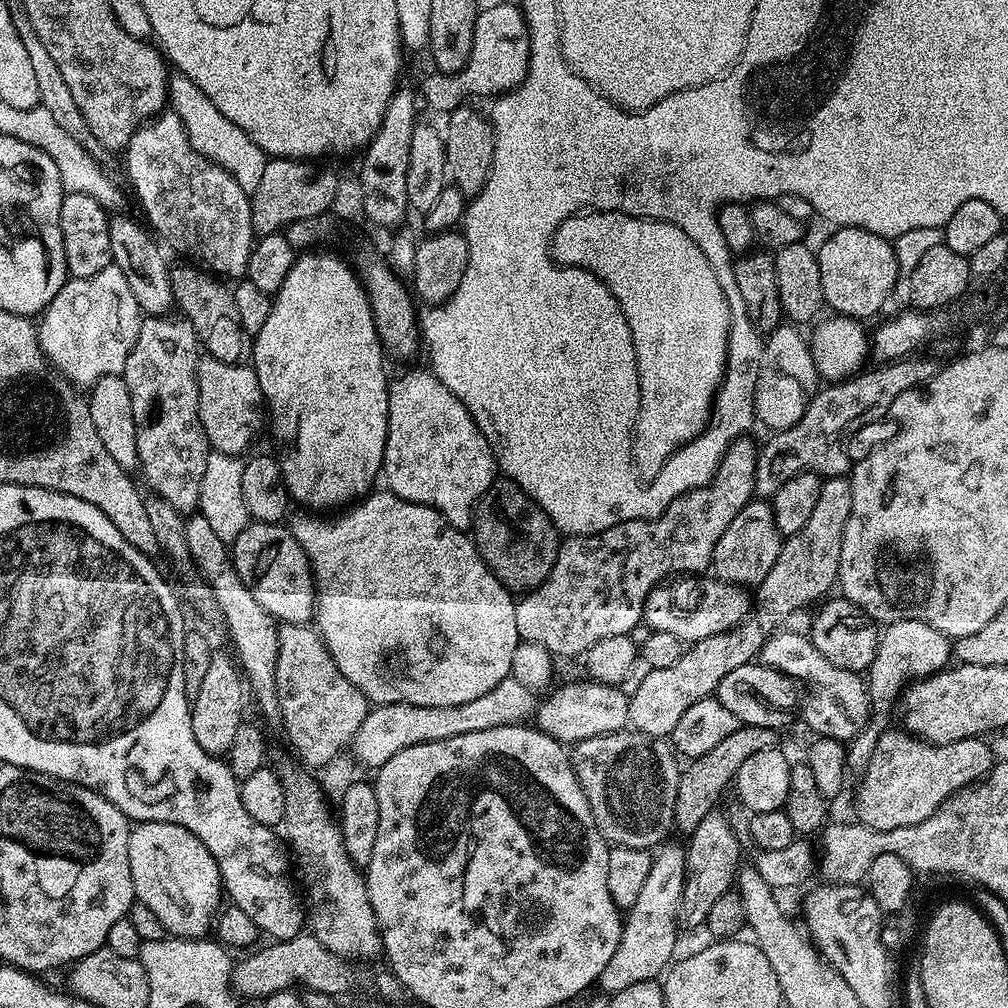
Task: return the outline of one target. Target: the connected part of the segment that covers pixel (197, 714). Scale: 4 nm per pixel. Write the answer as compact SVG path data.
M220 650L213 651L210 666L206 669L206 679L202 681L198 694L190 700L194 739L202 750L218 757L228 753L234 742L234 734L238 734L238 726L245 719L246 682L237 661L229 653L228 656Z

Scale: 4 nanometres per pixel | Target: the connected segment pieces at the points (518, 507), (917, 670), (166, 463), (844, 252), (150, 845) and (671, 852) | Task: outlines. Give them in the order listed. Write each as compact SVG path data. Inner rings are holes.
M507 478L493 480L482 494L472 517L470 536L488 569L513 594L527 594L548 579L562 543L551 518Z
M893 620L885 628L888 629L879 633L880 641L876 647L874 662L866 673L868 703L873 713L888 712L891 708L893 711L909 682L923 680L925 676L932 676L935 672L943 672L954 656L953 641L926 622Z
M145 315L140 321L138 338L126 358L122 373L130 390L130 406L133 410L138 448L138 472L144 475L155 495L161 496L174 510L181 514L192 514L200 507L202 474L206 474L206 458L210 451L208 439L198 418L198 384L196 382L196 362L198 341L190 324L184 318L171 320L171 315Z
M837 227L833 232L836 233L826 237L824 245L816 252L818 270L822 274L824 303L841 316L872 316L891 298L900 276L892 249L893 241L861 228Z
M149 820L129 831L128 853L136 900L154 910L165 933L176 938L207 937L222 908L222 885L218 866L204 843L182 826ZM160 888L172 904L160 904Z
M661 843L655 849L650 875L642 885L642 891L638 893L638 899L634 901L634 906L627 909L626 919L623 921L621 930L621 941L618 942L614 956L602 970L598 988L608 992L607 994L626 990L626 986L634 986L634 982L656 980L673 963L674 957L677 955L677 953L675 954L676 932L678 933L676 915L684 889L686 848L683 843L668 843Z

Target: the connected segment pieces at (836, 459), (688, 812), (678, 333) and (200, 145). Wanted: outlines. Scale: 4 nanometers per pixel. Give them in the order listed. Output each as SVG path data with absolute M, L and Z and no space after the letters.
M913 354L903 360L884 362L872 366L876 368L868 368L848 379L821 387L794 426L769 435L769 440L762 444L756 458L755 495L771 498L782 486L786 486L786 482L803 472L815 472L821 478L847 477L853 465L853 460L847 456L850 437L867 423L885 419L898 394L906 394L906 390L918 388L934 378L938 364L924 355Z
M743 725L734 734L729 734L723 742L718 742L714 750L706 750L706 754L689 759L683 765L678 778L678 794L674 794L674 818L672 823L675 831L691 834L698 830L698 822L706 818L706 814L717 811L720 795L735 781L742 762L750 758L750 754L758 754L758 750L775 748L781 742L781 733L775 728L759 728L758 726Z
M589 211L587 214L577 214L566 218L558 226L558 230L550 238L550 251L553 260L566 268L585 268L607 286L610 294L622 306L622 314L626 314L626 322L630 326L630 334L634 338L634 354L638 362L638 386L640 387L640 413L636 419L636 430L632 441L632 463L636 469L636 475L641 481L651 482L660 475L662 466L680 448L681 444L690 443L699 432L708 427L709 419L714 411L716 393L720 390L720 384L724 381L724 367L728 361L728 327L732 321L732 315L728 312L726 294L722 286L718 286L718 278L702 250L687 236L678 226L668 224L665 220L649 220L647 216L628 216L624 212Z
M172 74L168 77L168 100L170 101L171 111L176 114L178 119L184 124L186 138L198 155L204 155L208 160L212 160L218 167L224 168L238 182L242 190L247 194L258 186L258 181L262 178L262 170L266 163L264 152L258 145L251 140L241 128L234 126L190 78L179 74Z

